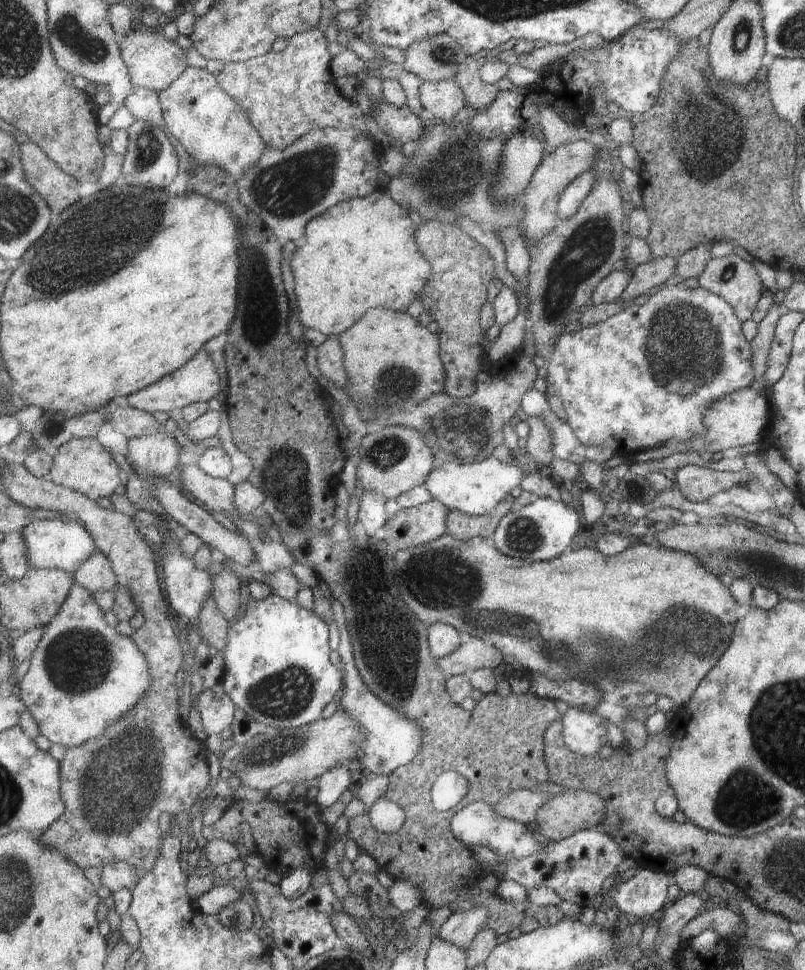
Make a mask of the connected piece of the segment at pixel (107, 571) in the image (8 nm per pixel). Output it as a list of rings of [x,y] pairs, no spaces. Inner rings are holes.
[[[99,550],[84,562],[73,577],[93,594],[99,591],[114,591],[119,586],[112,562]]]

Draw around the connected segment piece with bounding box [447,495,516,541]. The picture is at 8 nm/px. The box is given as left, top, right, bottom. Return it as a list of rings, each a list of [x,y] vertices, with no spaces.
[[[513,496],[504,498],[491,512],[481,516],[471,516],[459,511],[449,511],[447,532],[461,541],[477,537],[491,540],[501,519],[516,507]]]

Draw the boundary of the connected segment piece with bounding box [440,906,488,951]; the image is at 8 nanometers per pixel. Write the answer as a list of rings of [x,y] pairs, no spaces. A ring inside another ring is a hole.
[[[477,906],[467,912],[453,913],[440,930],[440,937],[466,951],[472,940],[485,928],[488,916]]]

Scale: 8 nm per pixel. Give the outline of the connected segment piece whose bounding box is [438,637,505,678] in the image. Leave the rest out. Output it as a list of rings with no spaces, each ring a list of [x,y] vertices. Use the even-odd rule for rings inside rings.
[[[472,637],[453,654],[438,659],[440,669],[447,678],[479,669],[493,670],[501,663],[505,663],[503,653],[493,644],[477,637]]]

